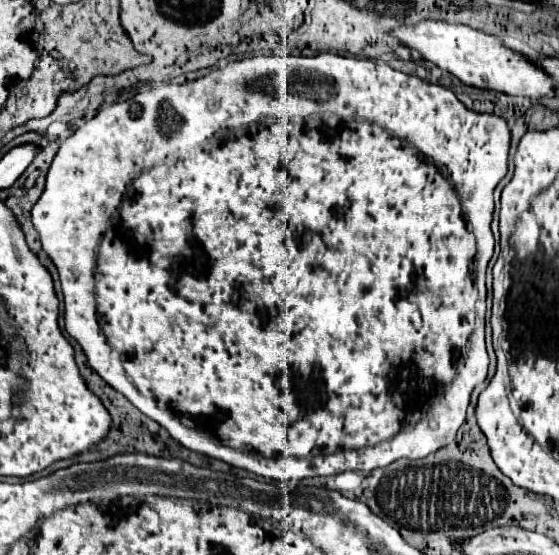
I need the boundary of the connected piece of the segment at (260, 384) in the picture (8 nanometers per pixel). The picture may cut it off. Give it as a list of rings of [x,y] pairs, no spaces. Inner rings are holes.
[[[320,52],[316,56],[294,56],[294,54],[254,56],[254,58],[226,62],[224,66],[212,70],[210,74],[206,74],[198,80],[186,82],[186,84],[154,84],[148,90],[140,90],[130,100],[112,102],[112,104],[102,106],[100,112],[92,120],[88,120],[86,124],[76,128],[74,134],[62,142],[62,146],[60,146],[58,154],[54,156],[54,162],[48,170],[46,188],[32,208],[32,224],[36,226],[36,230],[42,238],[42,246],[46,250],[46,254],[52,258],[52,262],[56,264],[58,274],[60,274],[62,292],[66,296],[66,304],[64,304],[66,332],[80,342],[92,370],[96,370],[114,390],[122,392],[142,414],[146,414],[148,418],[156,420],[162,428],[166,428],[170,432],[170,436],[176,438],[182,446],[186,446],[194,452],[200,452],[208,458],[222,460],[234,468],[254,472],[268,480],[280,478],[284,482],[290,482],[290,480],[302,480],[302,478],[312,478],[312,476],[332,476],[332,474],[340,474],[346,470],[370,472],[374,468],[388,466],[400,458],[412,458],[412,460],[426,458],[428,454],[438,452],[440,448],[448,446],[454,440],[458,428],[462,426],[462,422],[466,418],[466,408],[470,404],[472,390],[478,384],[482,384],[488,376],[489,355],[486,354],[484,336],[474,336],[474,330],[484,330],[484,322],[474,324],[474,320],[476,320],[474,304],[478,300],[478,290],[474,285],[473,263],[474,256],[478,254],[478,246],[494,246],[494,236],[490,230],[492,212],[494,212],[492,192],[494,192],[496,184],[506,176],[506,170],[508,170],[510,136],[512,136],[510,126],[502,116],[486,114],[486,112],[480,114],[480,112],[468,110],[452,94],[452,90],[448,90],[440,84],[430,84],[414,74],[404,74],[400,70],[394,70],[388,64],[376,64],[376,62],[370,62],[364,58],[362,60],[346,58],[346,56],[330,54],[330,52]],[[240,98],[258,98],[258,104],[242,102]],[[80,270],[94,270],[94,286],[90,284],[88,288],[84,288],[80,284]]]

